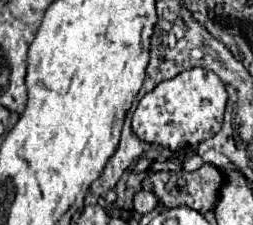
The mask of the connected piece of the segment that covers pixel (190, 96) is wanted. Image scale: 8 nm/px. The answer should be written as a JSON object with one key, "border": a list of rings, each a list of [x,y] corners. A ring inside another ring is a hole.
{"border":[[[191,68],[171,80],[161,82],[153,92],[139,100],[133,114],[133,132],[145,142],[159,144],[169,150],[187,150],[213,138],[221,124],[227,104],[227,92],[217,74],[205,68]]]}

